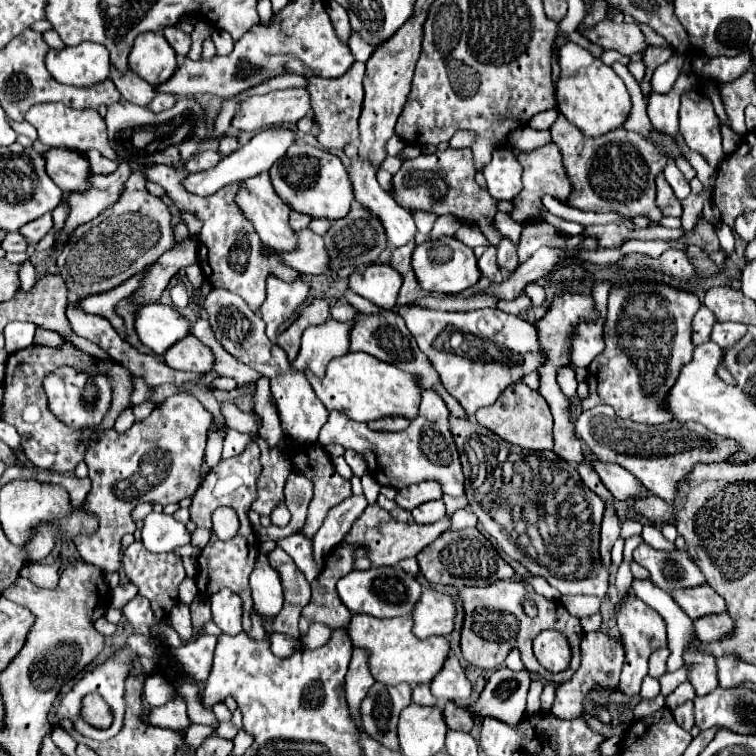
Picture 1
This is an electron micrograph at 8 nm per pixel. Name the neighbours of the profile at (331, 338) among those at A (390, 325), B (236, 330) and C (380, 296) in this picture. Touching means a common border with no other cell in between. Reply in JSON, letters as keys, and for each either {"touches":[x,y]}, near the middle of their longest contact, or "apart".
{"A":{"touches":[348,338]},"B":{"touches":[296,370]},"C":"apart"}

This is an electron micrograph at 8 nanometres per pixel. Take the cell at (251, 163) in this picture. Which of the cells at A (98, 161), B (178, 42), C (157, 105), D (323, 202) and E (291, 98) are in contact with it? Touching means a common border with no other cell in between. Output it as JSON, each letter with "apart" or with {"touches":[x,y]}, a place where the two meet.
{"A":"apart","B":"apart","C":"apart","D":{"touches":[280,157]},"E":{"touches":[269,128]}}

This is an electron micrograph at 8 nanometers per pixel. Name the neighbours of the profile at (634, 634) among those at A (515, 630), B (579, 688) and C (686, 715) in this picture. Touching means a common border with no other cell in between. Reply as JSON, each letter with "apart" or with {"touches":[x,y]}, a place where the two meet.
{"A":"apart","B":{"touches":[623,660]},"C":"apart"}

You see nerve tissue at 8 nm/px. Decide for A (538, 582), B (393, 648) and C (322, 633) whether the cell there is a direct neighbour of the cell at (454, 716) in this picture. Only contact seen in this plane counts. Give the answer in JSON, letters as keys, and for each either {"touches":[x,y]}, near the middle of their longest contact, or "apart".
{"A":"apart","B":"apart","C":"apart"}

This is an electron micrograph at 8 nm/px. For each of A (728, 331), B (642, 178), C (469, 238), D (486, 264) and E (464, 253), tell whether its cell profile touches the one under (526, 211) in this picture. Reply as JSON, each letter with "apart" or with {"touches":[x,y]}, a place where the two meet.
{"A":"apart","B":{"touches":[564,170]},"C":"apart","D":"apart","E":"apart"}

